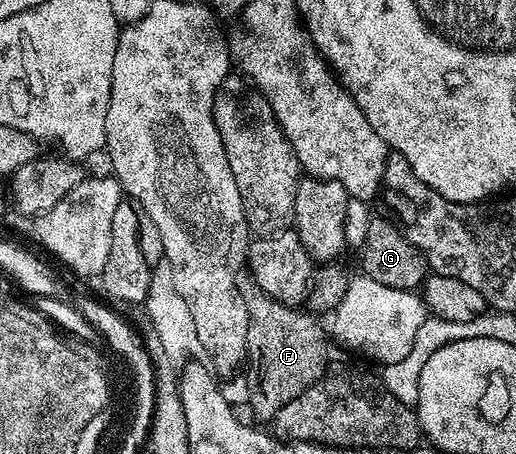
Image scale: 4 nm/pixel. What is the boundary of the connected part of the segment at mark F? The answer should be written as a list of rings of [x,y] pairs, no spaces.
[[[237,273],[236,283],[248,313],[247,405],[252,406],[258,417],[271,420],[279,410],[286,408],[286,404],[290,404],[290,400],[294,400],[294,396],[302,396],[310,384],[324,375],[330,365],[327,350],[329,339],[325,327],[323,330],[311,313],[274,300],[274,296],[258,288],[251,274]]]

